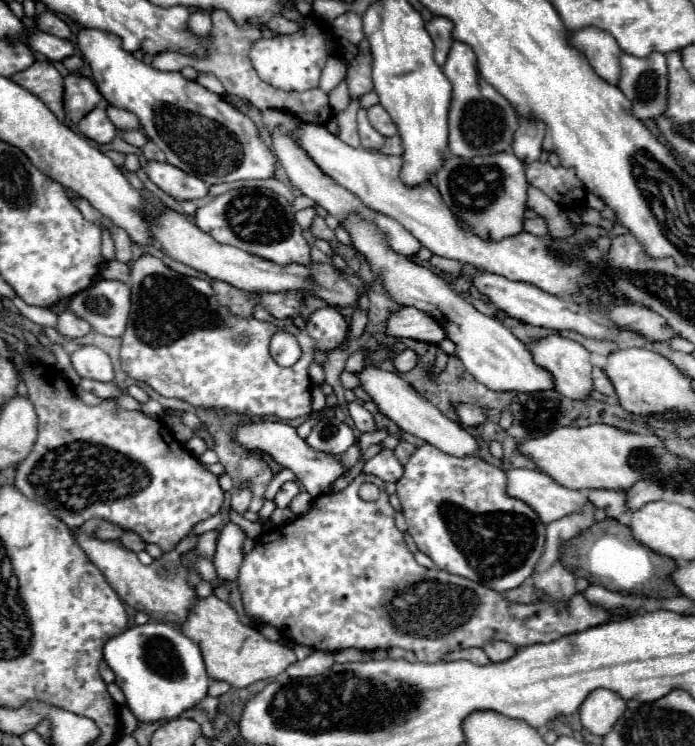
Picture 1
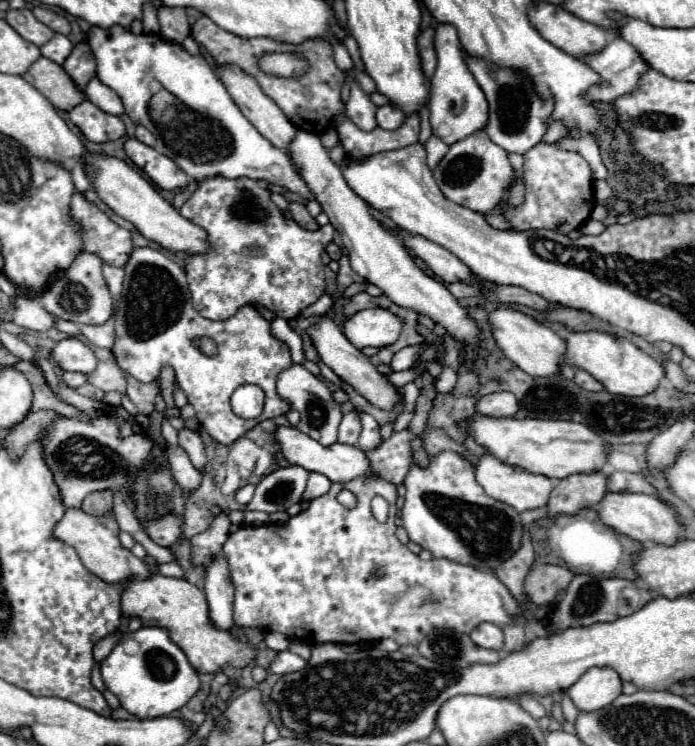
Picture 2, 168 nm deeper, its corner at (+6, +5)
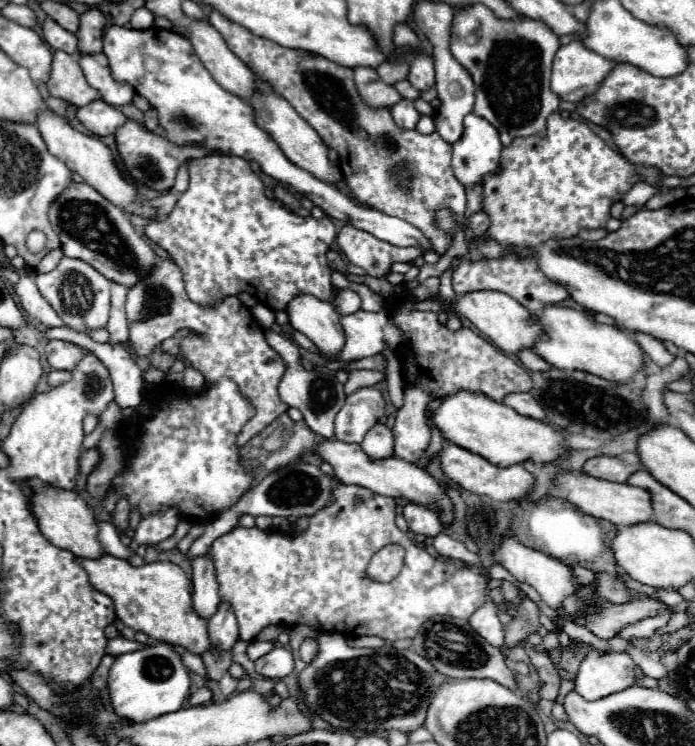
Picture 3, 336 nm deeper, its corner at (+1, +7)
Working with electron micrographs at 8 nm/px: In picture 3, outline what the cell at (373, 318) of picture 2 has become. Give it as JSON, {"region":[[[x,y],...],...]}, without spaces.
{"region":[[[361,309],[341,317],[341,325],[345,345],[335,357],[331,357],[335,361],[357,361],[381,353],[385,345],[397,349],[403,343],[403,333],[397,329],[387,311],[369,313]]]}

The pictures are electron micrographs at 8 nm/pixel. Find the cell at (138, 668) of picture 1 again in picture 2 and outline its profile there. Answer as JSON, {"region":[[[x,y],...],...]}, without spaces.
{"region":[[[140,627],[138,631],[124,633],[114,645],[112,653],[102,661],[100,671],[106,687],[120,699],[120,705],[138,719],[154,719],[178,711],[196,695],[200,687],[196,669],[190,665],[186,653],[170,639],[170,633],[164,627]]]}

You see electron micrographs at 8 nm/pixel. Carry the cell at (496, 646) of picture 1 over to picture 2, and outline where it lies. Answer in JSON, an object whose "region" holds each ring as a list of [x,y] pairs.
{"region":[[[482,623],[478,625],[472,633],[470,633],[472,641],[478,645],[478,647],[484,647],[484,649],[496,649],[500,651],[504,647],[504,633],[498,625],[492,625],[492,623]]]}

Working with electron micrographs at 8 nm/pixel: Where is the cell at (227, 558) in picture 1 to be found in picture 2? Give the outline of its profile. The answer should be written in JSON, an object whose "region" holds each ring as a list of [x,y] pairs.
{"region":[[[222,555],[214,557],[206,567],[206,585],[204,593],[208,599],[210,619],[220,629],[230,629],[232,621],[232,601],[234,601],[234,585],[230,579],[230,571],[226,569],[226,561]]]}

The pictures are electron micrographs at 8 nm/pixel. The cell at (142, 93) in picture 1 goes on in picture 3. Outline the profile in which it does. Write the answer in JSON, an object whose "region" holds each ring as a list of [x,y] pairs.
{"region":[[[111,25],[103,37],[103,53],[109,57],[115,79],[131,83],[131,87],[139,95],[143,95],[153,109],[157,109],[159,127],[163,129],[163,135],[169,141],[177,145],[195,143],[215,153],[237,155],[237,157],[257,161],[261,171],[271,175],[275,181],[293,185],[303,197],[311,199],[317,207],[327,211],[329,217],[349,221],[357,229],[363,229],[375,235],[377,239],[383,239],[393,245],[401,245],[401,247],[411,245],[411,247],[421,247],[423,251],[431,249],[427,237],[407,221],[357,205],[353,199],[337,191],[333,185],[323,183],[315,179],[311,173],[295,167],[279,151],[277,143],[263,129],[255,125],[251,105],[245,99],[219,87],[219,83],[215,83],[211,73],[197,59],[189,39],[185,39],[183,35],[175,31],[159,29],[159,27],[135,31],[135,29]]]}

